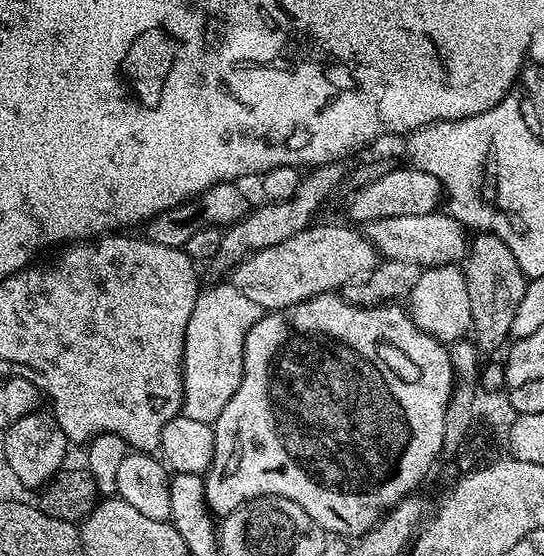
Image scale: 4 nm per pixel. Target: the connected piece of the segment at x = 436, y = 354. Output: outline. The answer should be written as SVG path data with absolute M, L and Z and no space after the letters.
M328 293L307 299L304 303L289 305L280 311L266 312L245 337L241 385L237 393L233 393L233 401L229 401L225 409L221 409L221 417L217 417L213 425L215 452L203 480L207 508L213 516L222 517L250 499L266 495L289 497L289 501L297 501L297 505L301 505L301 509L305 509L305 513L309 513L309 517L313 517L313 521L317 521L317 525L321 525L328 536L335 537L339 527L348 531L351 537L363 535L373 529L373 525L377 525L406 495L418 492L418 487L430 473L435 458L444 454L445 409L454 388L455 367L451 363L450 350L432 335L422 331L411 320L408 308L398 302L360 305L342 294Z

